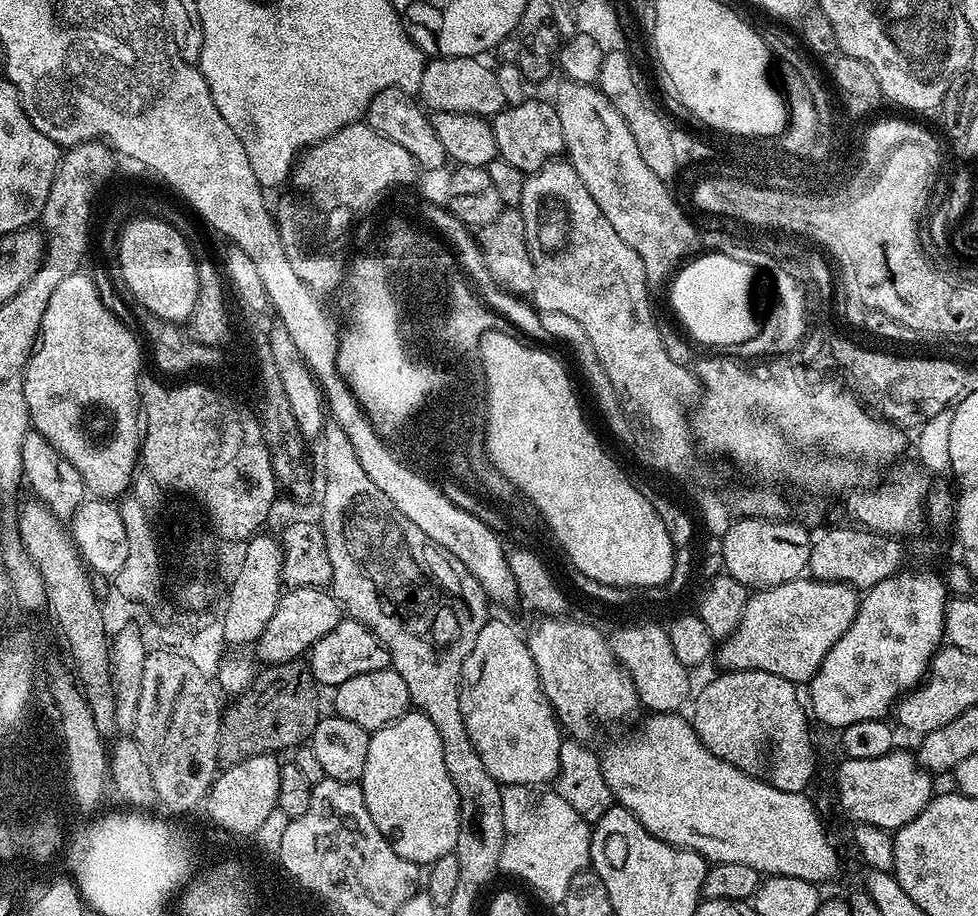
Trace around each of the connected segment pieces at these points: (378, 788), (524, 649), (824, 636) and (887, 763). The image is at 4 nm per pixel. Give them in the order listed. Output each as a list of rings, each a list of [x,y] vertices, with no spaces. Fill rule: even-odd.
[[[409,710],[385,728],[369,735],[370,750],[366,754],[366,770],[362,787],[366,798],[366,810],[374,818],[374,826],[391,840],[394,850],[412,864],[430,866],[438,858],[451,856],[456,851],[460,833],[460,799],[446,774],[446,762],[442,758],[442,738],[434,728],[434,722],[419,710]]]
[[[492,618],[486,626],[482,626],[482,634],[478,634],[474,650],[470,650],[462,666],[460,704],[464,708],[466,734],[470,734],[470,742],[474,742],[474,750],[478,750],[486,770],[490,770],[490,774],[501,786],[544,786],[547,785],[544,784],[547,780],[552,782],[557,779],[562,741],[560,721],[556,719],[552,703],[546,698],[540,675],[534,666],[534,658],[528,649],[527,639],[523,635],[519,636],[506,621]]]
[[[801,578],[782,582],[773,588],[756,590],[751,593],[744,607],[744,613],[736,631],[719,645],[715,653],[715,663],[721,664],[724,672],[769,672],[778,674],[778,678],[786,678],[791,684],[804,686],[811,681],[818,670],[822,658],[846,634],[850,622],[854,622],[856,611],[860,605],[857,589],[850,584],[831,584],[825,580]]]
[[[893,750],[882,758],[858,758],[850,760],[841,759],[841,764],[836,768],[836,800],[840,808],[848,816],[853,816],[853,821],[873,824],[887,830],[901,828],[906,822],[910,822],[934,795],[932,789],[933,777],[920,766],[919,759],[908,752]]]

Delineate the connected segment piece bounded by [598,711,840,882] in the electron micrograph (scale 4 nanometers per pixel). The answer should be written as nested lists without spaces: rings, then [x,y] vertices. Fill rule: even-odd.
[[[679,711],[652,712],[637,732],[614,741],[599,754],[602,778],[612,791],[613,801],[630,810],[650,834],[678,848],[691,848],[709,862],[742,862],[742,866],[754,866],[768,876],[793,876],[813,882],[830,879],[840,868],[840,856],[824,837],[824,824],[807,795],[778,790],[718,758],[700,741],[691,719],[683,720],[680,715]]]

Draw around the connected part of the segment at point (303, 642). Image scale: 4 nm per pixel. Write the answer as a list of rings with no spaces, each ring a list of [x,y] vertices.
[[[293,588],[285,591],[280,597],[280,605],[276,607],[276,613],[270,618],[267,628],[262,630],[258,641],[260,647],[260,656],[264,659],[265,665],[281,664],[287,660],[295,660],[303,657],[318,642],[318,638],[326,638],[334,626],[342,619],[342,605],[331,591],[319,588]]]

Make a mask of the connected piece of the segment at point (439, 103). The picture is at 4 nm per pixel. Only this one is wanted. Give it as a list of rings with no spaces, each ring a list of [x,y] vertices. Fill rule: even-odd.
[[[437,55],[435,59],[429,59],[425,63],[422,86],[418,93],[425,109],[485,118],[494,118],[499,112],[504,111],[506,103],[502,96],[501,83],[498,82],[495,71],[483,64],[483,59],[442,55]]]

